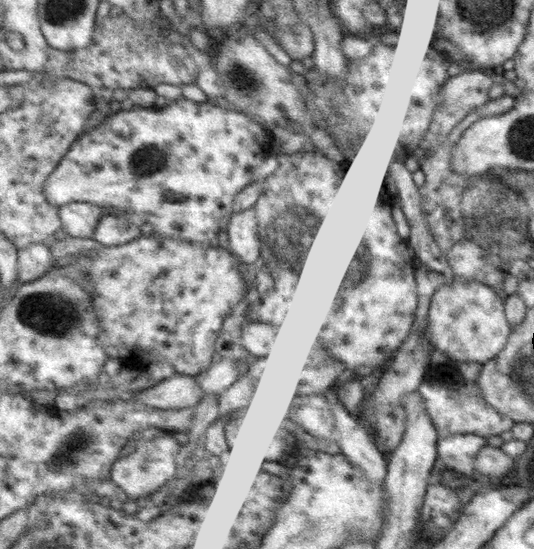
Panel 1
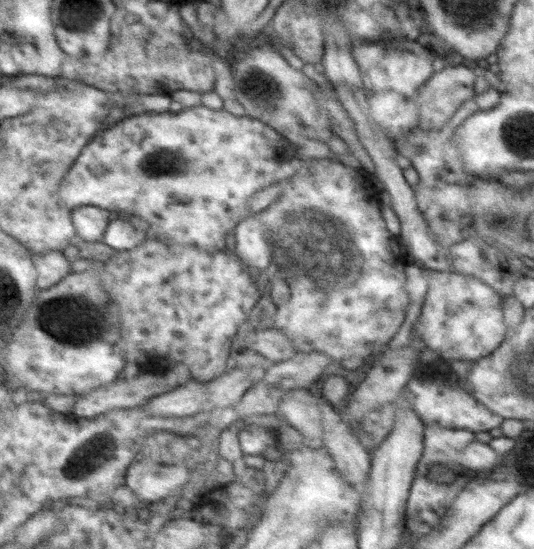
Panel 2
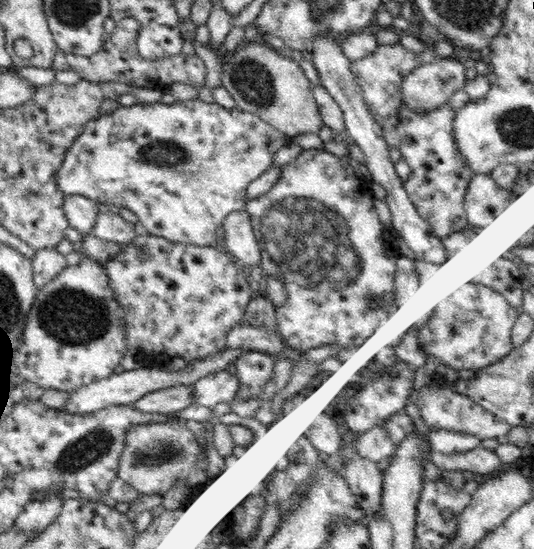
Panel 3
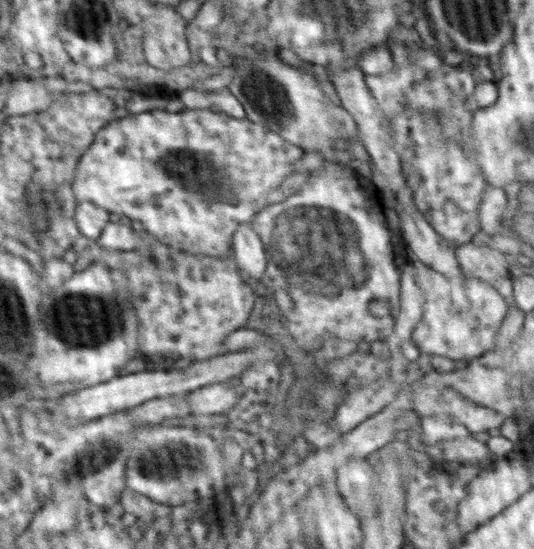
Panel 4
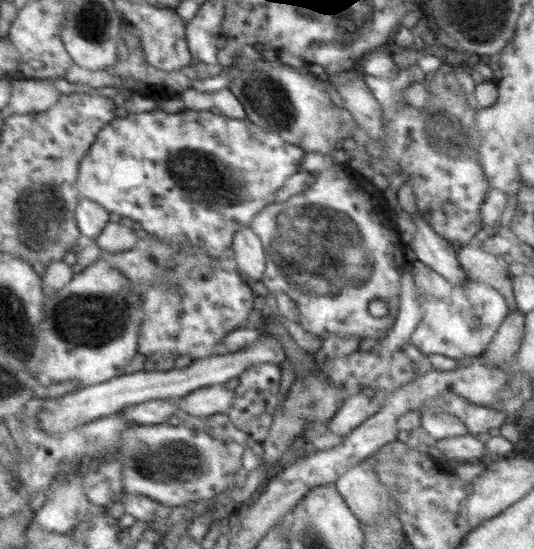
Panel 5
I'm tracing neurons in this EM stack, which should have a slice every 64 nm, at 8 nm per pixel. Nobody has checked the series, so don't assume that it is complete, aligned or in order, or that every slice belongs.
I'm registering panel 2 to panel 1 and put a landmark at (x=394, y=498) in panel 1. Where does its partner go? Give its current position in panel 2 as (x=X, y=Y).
(x=377, y=492)

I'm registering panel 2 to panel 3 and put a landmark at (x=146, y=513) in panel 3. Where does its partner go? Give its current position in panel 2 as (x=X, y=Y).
(x=156, y=522)

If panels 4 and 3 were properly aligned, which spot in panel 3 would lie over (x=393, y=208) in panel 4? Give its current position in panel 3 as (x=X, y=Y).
(x=383, y=199)

